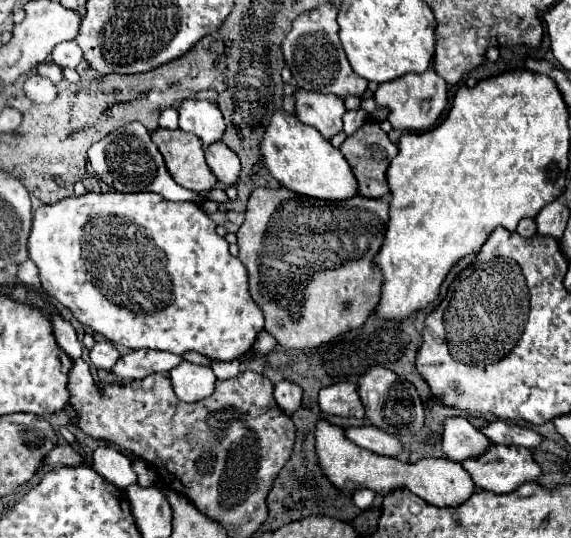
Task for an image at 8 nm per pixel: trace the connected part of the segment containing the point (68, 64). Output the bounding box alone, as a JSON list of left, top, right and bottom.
[51,42,83,68]

